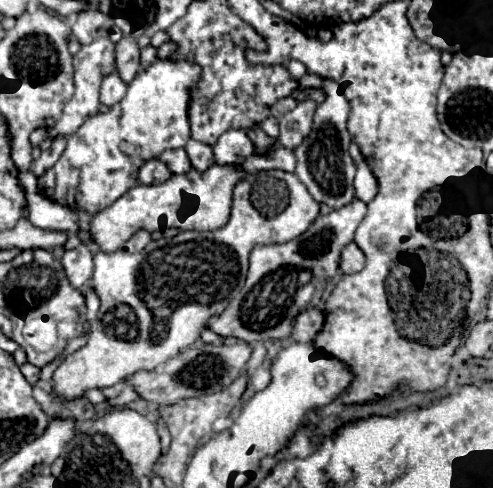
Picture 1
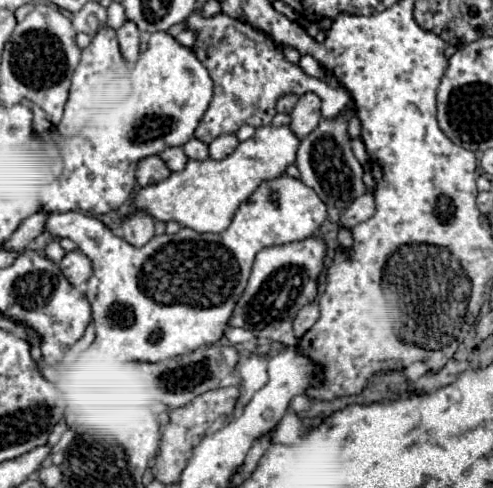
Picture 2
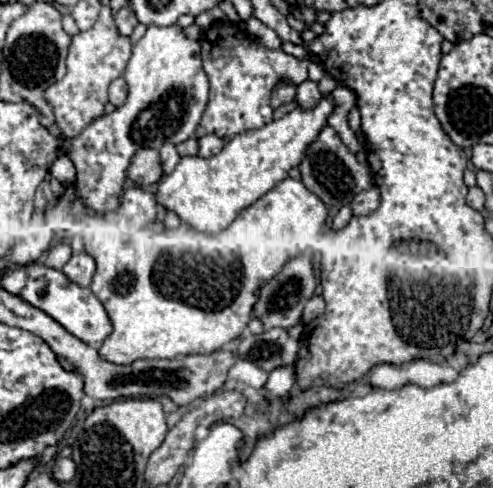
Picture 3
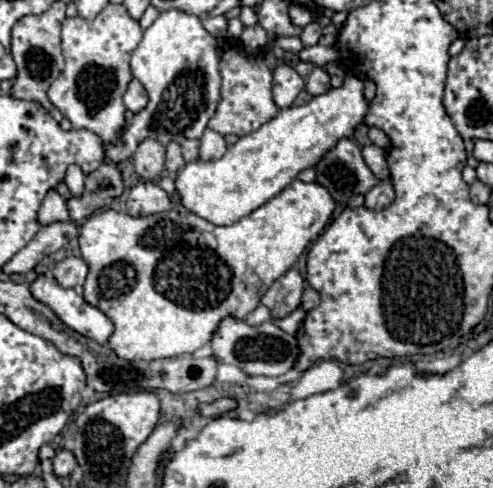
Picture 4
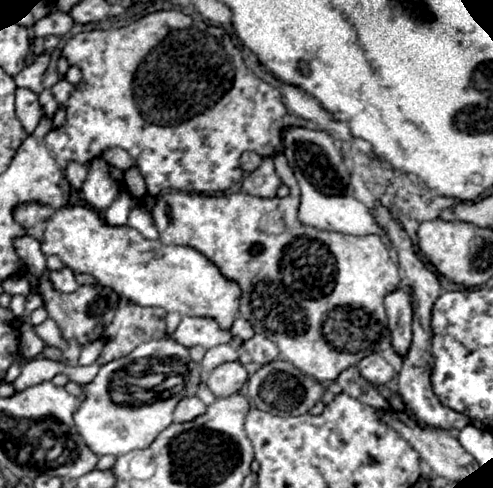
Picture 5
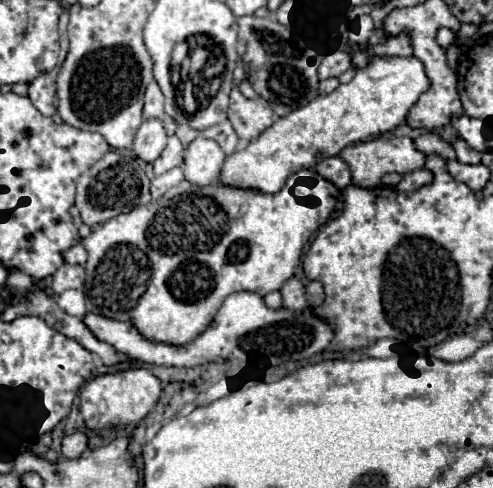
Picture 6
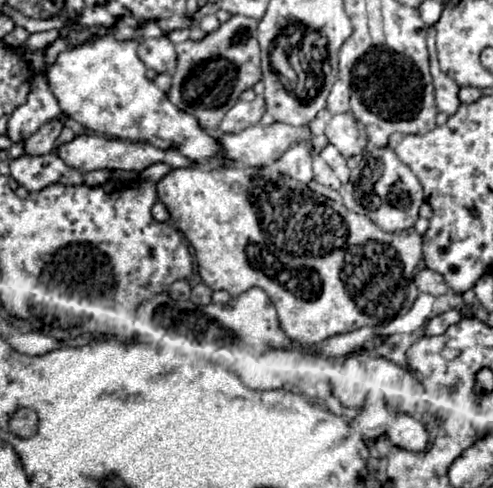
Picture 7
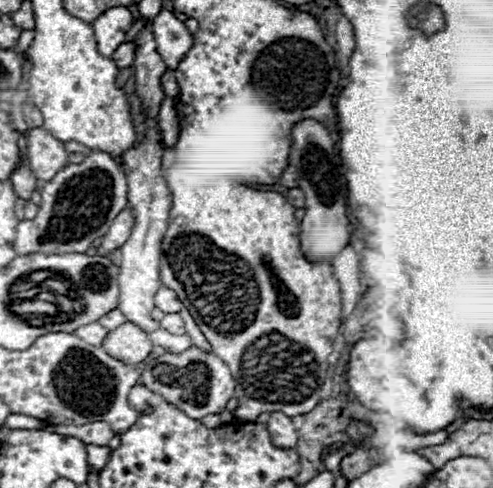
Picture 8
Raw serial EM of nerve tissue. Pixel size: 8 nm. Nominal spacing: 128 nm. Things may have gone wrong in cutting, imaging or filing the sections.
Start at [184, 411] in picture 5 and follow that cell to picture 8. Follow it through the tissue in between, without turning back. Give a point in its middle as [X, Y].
[94, 333]

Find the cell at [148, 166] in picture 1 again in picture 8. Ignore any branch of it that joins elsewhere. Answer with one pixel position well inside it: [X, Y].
[129, 343]

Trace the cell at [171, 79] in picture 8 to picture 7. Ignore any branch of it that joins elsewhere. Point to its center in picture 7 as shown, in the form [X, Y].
[97, 178]

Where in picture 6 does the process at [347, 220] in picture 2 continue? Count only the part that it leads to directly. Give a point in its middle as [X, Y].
[410, 182]

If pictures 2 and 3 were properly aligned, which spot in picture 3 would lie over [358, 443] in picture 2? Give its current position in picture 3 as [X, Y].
[364, 443]

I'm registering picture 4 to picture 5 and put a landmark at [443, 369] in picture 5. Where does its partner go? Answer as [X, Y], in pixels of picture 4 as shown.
[30, 331]

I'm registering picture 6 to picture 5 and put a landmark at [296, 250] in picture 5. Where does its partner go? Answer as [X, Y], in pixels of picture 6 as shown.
[213, 281]

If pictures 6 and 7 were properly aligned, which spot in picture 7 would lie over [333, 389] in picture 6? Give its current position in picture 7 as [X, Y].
[153, 387]

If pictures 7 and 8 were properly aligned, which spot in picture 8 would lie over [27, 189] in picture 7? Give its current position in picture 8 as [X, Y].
[191, 27]

